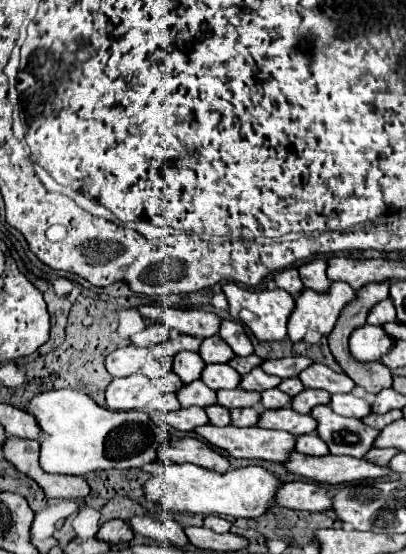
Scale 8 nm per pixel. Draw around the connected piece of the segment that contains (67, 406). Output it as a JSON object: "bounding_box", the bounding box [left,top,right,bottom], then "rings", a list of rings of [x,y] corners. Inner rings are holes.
{"bounding_box":[26,388,168,476],"rings":[[[70,388],[42,392],[26,410],[46,432],[40,450],[40,466],[48,474],[84,476],[106,468],[142,468],[158,460],[158,448],[168,440],[168,434],[156,426],[148,414],[100,408],[84,392]]]}

